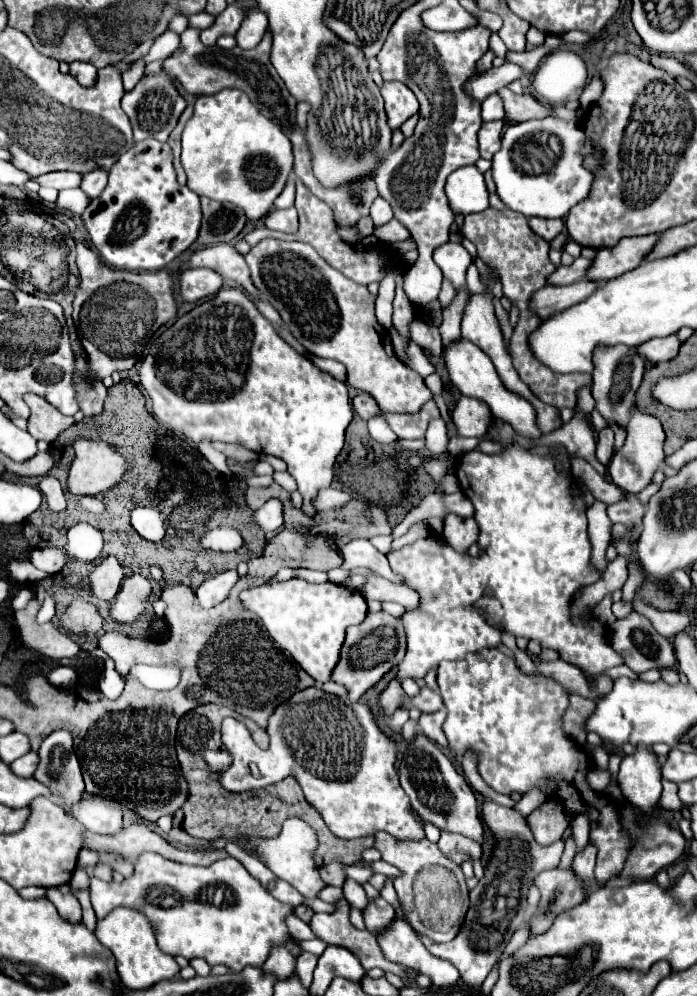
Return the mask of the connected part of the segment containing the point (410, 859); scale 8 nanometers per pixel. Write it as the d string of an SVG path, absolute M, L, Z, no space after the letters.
M376 832L374 834L374 848L382 854L382 860L396 866L402 874L394 878L394 888L396 888L396 894L398 894L398 900L400 900L400 906L402 906L402 912L408 914L414 910L414 904L412 904L412 880L416 876L416 872L424 866L424 864L444 864L446 868L452 868L452 872L458 876L458 884L460 884L460 890L462 894L468 895L469 890L466 885L466 878L462 871L462 868L450 860L448 856L444 856L438 848L438 844L430 842L428 838L422 838L422 840L398 840L394 836L390 836L388 832Z

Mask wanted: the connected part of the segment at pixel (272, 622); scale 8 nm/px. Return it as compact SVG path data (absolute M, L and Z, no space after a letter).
M296 578L242 590L240 602L248 612L256 614L262 620L268 634L284 650L290 652L290 656L308 676L316 680L316 684L324 684L330 680L330 672L340 656L346 628L350 624L360 624L368 608L358 590L342 588L332 582L308 584Z

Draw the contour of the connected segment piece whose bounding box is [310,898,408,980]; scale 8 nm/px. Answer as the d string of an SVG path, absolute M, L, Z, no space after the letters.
M342 898L338 902L334 902L334 912L314 914L310 928L314 930L316 938L324 940L326 944L348 948L360 960L364 970L370 970L376 966L376 968L394 972L406 980L408 978L406 970L400 964L392 964L384 958L372 932L352 928L352 924L348 920L348 912L350 912L350 904L346 898Z

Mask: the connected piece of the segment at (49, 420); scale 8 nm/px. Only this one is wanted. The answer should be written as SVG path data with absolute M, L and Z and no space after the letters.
M25 394L23 397L31 414L28 418L28 432L46 442L54 442L62 430L72 426L72 418L62 416L46 400L38 395Z

